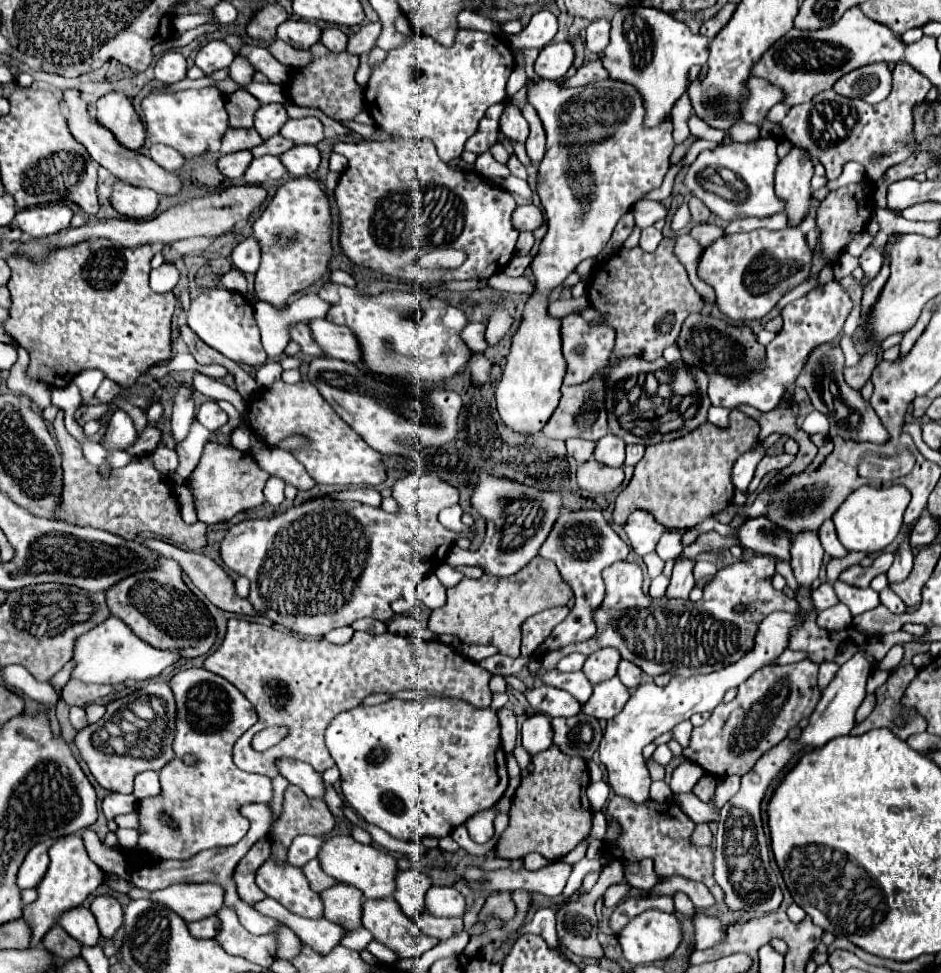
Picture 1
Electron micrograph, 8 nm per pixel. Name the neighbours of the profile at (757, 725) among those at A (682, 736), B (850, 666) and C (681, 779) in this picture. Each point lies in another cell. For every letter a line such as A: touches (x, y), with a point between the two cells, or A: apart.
A: touches (690, 738)
B: touches (815, 705)
C: touches (697, 764)

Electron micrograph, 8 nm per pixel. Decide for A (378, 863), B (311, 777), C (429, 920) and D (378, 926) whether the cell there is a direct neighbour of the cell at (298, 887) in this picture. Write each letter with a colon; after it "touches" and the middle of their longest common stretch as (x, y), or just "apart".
A: apart
B: apart
C: apart
D: apart

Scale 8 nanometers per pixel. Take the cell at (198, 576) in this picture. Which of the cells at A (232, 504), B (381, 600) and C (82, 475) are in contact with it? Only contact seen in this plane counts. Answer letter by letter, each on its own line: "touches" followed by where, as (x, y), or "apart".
A: apart
B: touches (252, 606)
C: touches (190, 549)

